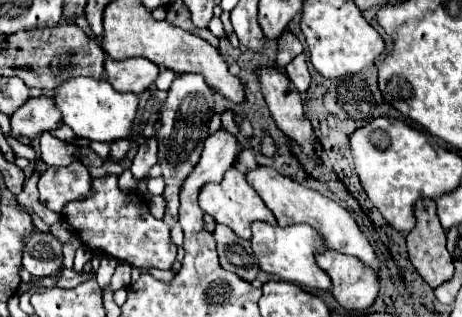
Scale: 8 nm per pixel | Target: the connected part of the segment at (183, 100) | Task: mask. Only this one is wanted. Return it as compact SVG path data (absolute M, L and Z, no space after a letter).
M178 75L168 91L168 99L162 107L162 113L158 115L162 129L156 131L156 137L160 141L158 163L164 171L162 177L166 181L164 197L168 201L168 209L166 209L164 221L168 221L168 227L174 227L174 223L178 221L180 185L184 183L184 177L188 177L188 173L194 169L196 161L200 159L200 149L208 137L208 121L212 115L214 115L214 91L208 89L204 77Z

